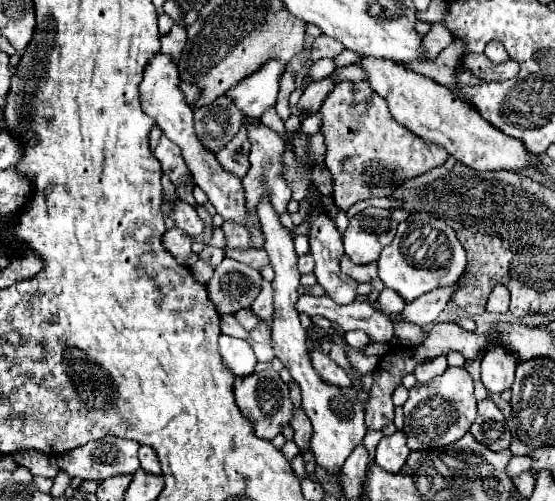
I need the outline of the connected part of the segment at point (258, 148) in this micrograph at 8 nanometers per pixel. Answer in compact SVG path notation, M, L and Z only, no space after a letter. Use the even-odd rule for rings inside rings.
M248 127L248 137L252 143L252 151L250 151L250 169L246 173L246 177L242 179L244 185L244 193L246 193L246 209L248 215L256 215L256 207L262 199L268 199L272 203L272 207L278 211L278 215L286 213L286 205L292 199L292 191L288 187L288 181L284 179L284 163L282 163L282 155L286 151L286 141L280 135L274 135L274 131L270 131L268 127Z

